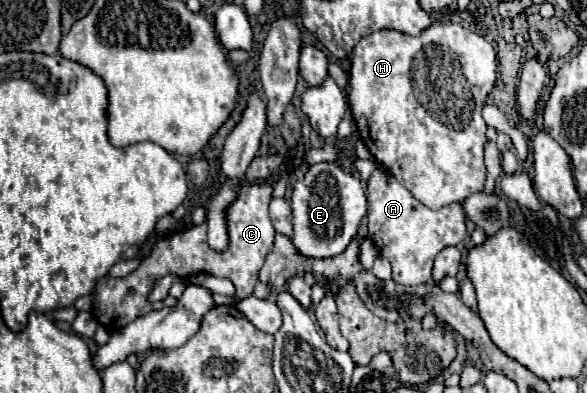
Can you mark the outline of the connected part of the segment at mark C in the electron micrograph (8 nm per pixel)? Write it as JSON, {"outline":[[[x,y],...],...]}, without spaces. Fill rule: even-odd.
{"outline":[[[244,184],[238,192],[236,202],[228,210],[228,234],[230,234],[230,248],[222,254],[212,252],[206,244],[206,224],[192,226],[182,232],[174,232],[166,240],[158,240],[152,248],[152,254],[146,256],[140,266],[124,278],[102,278],[96,284],[96,300],[94,310],[116,310],[116,326],[122,326],[120,316],[124,314],[124,326],[144,316],[152,310],[150,306],[150,292],[156,282],[166,274],[178,274],[180,278],[188,278],[192,274],[212,274],[224,276],[232,280],[236,286],[236,296],[242,300],[252,294],[254,284],[258,282],[258,270],[264,264],[266,254],[274,246],[274,226],[268,216],[268,202],[272,198],[270,184]]]}

